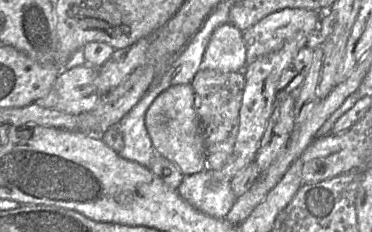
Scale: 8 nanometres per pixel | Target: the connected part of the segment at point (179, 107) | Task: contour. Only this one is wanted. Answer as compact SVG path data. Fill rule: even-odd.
M191 83L174 85L160 93L146 111L145 126L154 150L174 163L184 176L207 167L203 132L194 107Z

